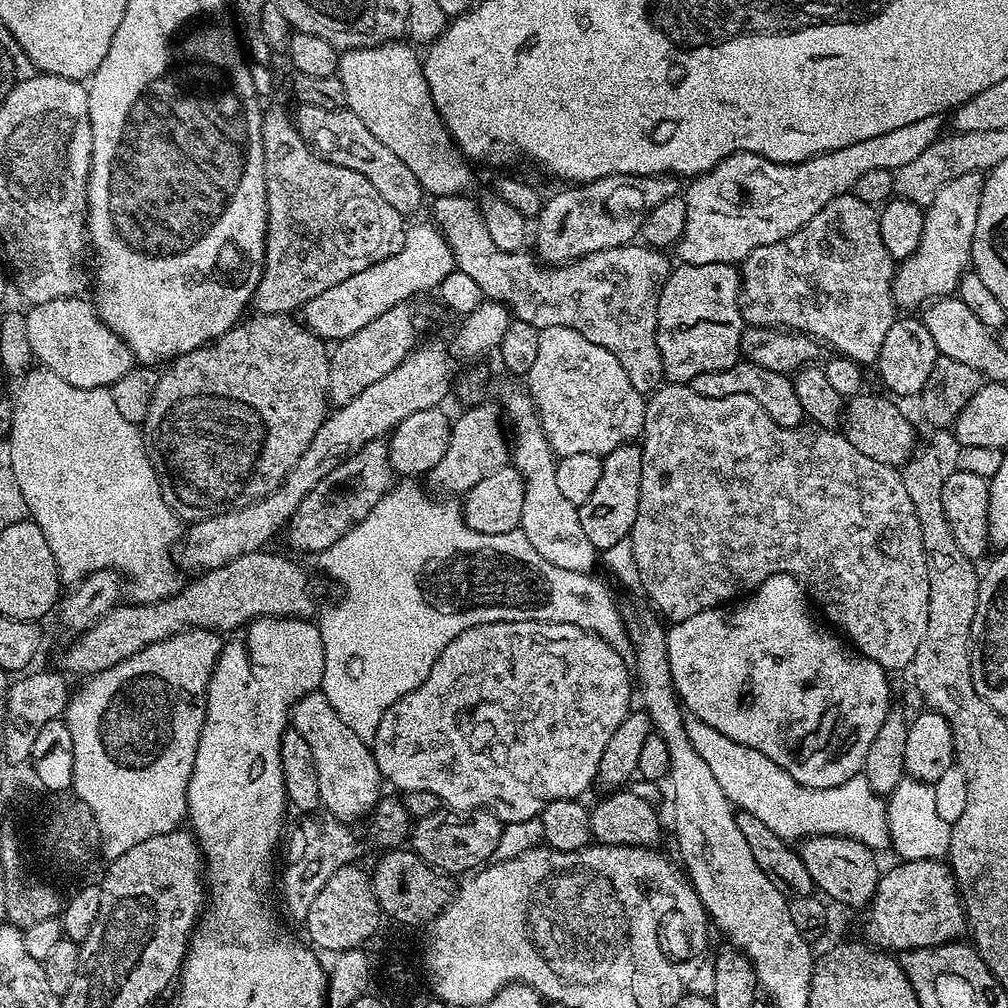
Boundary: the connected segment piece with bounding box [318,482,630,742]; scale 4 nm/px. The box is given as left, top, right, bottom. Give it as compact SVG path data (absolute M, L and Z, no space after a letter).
M397 483L391 491L388 491L361 521L342 535L342 538L339 538L332 546L319 553L318 556L321 570L344 591L344 597L333 608L326 609L324 617L322 617L322 612L318 620L320 637L324 647L324 682L322 691L330 702L330 706L334 708L334 714L338 714L338 718L346 726L350 726L350 730L354 730L354 734L358 734L358 738L369 742L375 740L376 731L384 717L384 711L390 706L394 706L394 702L398 702L418 686L422 686L422 682L426 682L434 662L440 657L444 647L450 642L454 642L454 638L458 638L458 634L462 634L474 626L493 624L494 622L569 624L570 626L585 628L587 632L593 632L596 636L601 636L610 647L617 650L624 650L624 647L626 649L629 647L630 632L626 624L624 628L624 616L620 613L620 608L616 605L616 600L612 597L611 590L602 581L591 580L593 578L591 575L562 570L562 566L554 566L550 562L546 562L546 558L542 558L542 554L538 554L538 550L534 550L534 546L530 546L530 538L526 538L526 534L519 530L510 534L502 534L501 536L478 534L478 530L470 530L470 526L464 524L464 513L459 503L451 504L453 502L451 499L437 498L432 494L424 496L425 489L423 487L420 489L416 485L419 483L400 483Z

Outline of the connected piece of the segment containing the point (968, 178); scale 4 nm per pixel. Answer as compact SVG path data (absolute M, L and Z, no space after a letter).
M971 172L954 178L924 208L922 242L910 258L899 261L892 278L892 297L901 309L923 309L934 300L953 295L960 280L969 271L974 230L978 226L978 206L982 206L985 173Z

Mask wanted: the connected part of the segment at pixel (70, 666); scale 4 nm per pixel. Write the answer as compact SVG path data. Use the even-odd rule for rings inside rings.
M268 551L242 554L242 558L226 562L226 566L209 568L197 575L200 576L197 580L189 584L187 581L175 595L156 604L121 603L73 639L76 641L60 656L59 671L69 677L97 676L102 670L110 670L110 666L118 666L118 662L126 662L126 658L138 654L146 646L190 628L211 628L213 632L231 634L262 616L315 617L316 592L307 570Z

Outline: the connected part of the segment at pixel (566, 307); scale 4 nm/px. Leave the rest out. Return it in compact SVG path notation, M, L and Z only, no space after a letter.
M468 194L438 196L431 203L431 219L444 233L452 251L455 271L471 278L484 298L507 305L515 319L530 322L530 326L535 328L566 326L570 330L578 330L582 338L590 338L594 346L610 350L610 354L614 354L614 358L622 362L622 370L626 370L626 378L630 378L634 390L651 394L665 383L662 354L658 350L656 337L658 298L662 294L662 286L666 286L666 278L672 273L673 265L668 264L667 258L664 257L667 255L663 251L633 242L586 254L581 260L573 260L570 264L549 266L537 259L531 251L507 252L494 246L494 238L490 238L490 230L484 221L481 205L476 205Z

